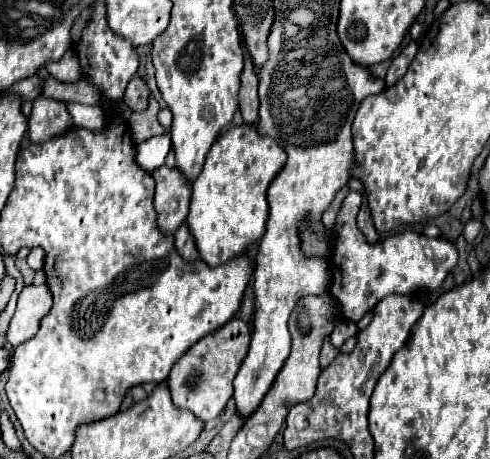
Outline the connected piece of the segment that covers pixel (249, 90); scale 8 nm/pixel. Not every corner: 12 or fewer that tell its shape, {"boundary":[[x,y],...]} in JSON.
{"boundary":[[244,46],[238,108],[246,124],[258,122],[258,76]]}

